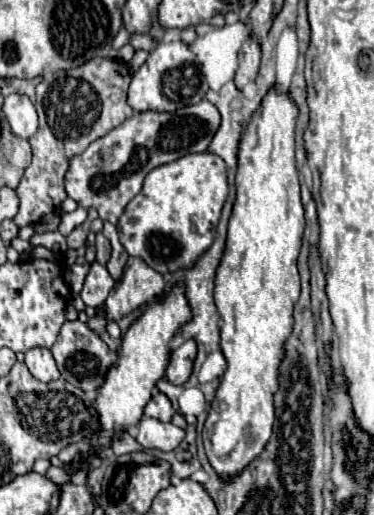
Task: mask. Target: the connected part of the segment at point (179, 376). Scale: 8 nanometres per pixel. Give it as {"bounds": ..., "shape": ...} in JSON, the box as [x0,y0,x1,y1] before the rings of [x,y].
{"bounds":[165,340,197,384],"shape":[[[185,340],[179,348],[175,348],[171,352],[171,360],[167,364],[167,372],[165,372],[165,378],[171,382],[171,384],[185,384],[191,376],[191,370],[193,370],[193,360],[195,360],[195,354],[197,354],[197,346],[195,346],[195,340]]]}

